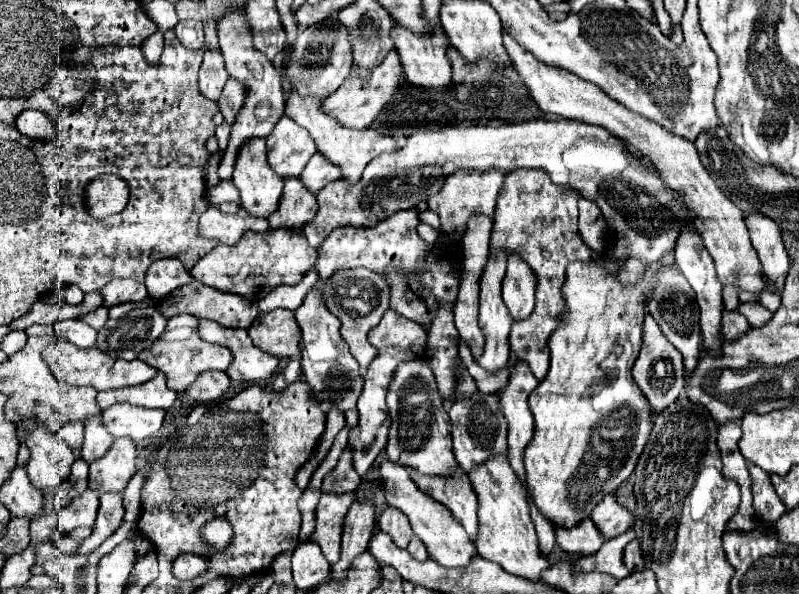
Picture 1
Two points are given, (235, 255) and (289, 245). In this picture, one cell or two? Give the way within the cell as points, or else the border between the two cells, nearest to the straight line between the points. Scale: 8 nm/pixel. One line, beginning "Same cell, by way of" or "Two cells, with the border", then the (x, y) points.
Same cell, by way of (256, 260)

